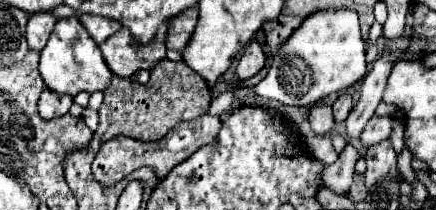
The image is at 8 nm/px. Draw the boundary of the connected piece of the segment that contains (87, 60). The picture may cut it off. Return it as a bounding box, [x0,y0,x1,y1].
[39,17,113,97]

